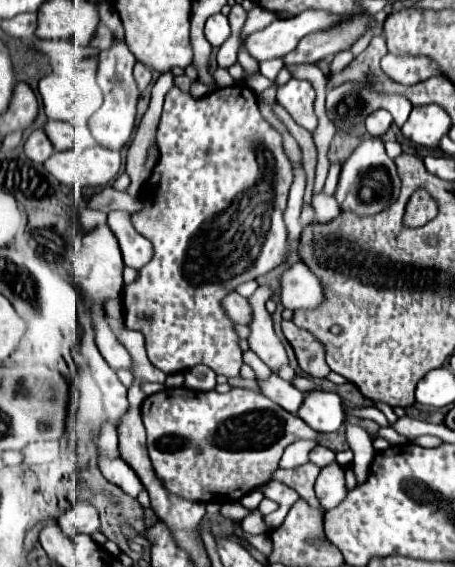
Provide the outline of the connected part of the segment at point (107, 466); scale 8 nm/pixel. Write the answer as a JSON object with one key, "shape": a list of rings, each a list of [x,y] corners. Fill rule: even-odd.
{"shape":[[[100,458],[100,470],[104,474],[104,478],[116,486],[120,486],[126,494],[130,496],[138,496],[138,492],[144,488],[140,478],[134,474],[134,470],[130,470],[130,466],[126,462],[122,462],[122,458],[118,460],[102,460]]]}

